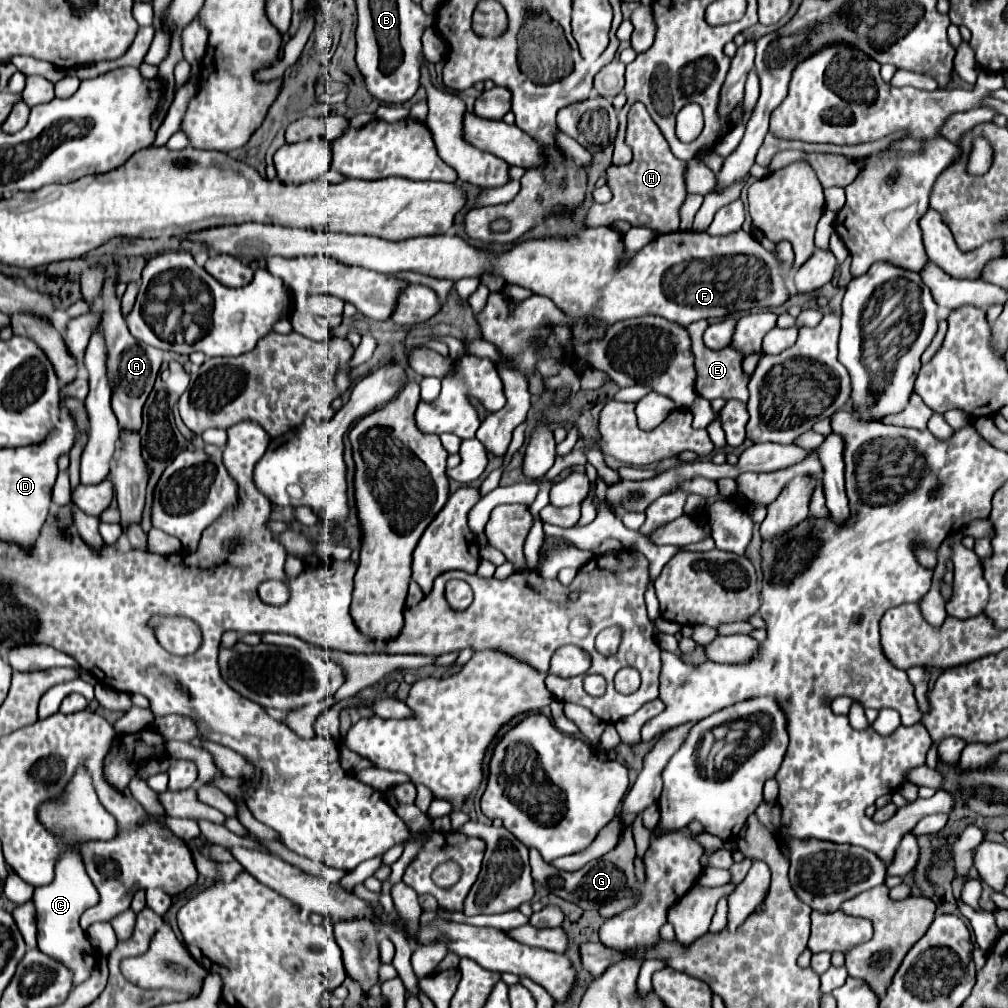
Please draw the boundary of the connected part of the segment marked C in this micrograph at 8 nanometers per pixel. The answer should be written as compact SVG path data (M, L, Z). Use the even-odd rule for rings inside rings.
M75 850L61 856L57 862L55 880L47 886L35 888L33 904L37 910L37 944L43 954L63 964L73 974L73 988L83 984L97 966L97 950L87 940L87 934L79 926L81 914L99 902L99 892L93 886L91 878L85 872L83 862L79 862L79 854Z

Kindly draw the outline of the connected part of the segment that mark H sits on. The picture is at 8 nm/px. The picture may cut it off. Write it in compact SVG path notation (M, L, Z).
M635 102L627 114L627 146L633 150L631 164L609 166L605 170L607 186L611 188L613 200L609 204L593 204L587 210L585 226L611 226L617 220L627 220L631 226L647 226L659 234L679 230L679 208L687 198L685 172L687 162L681 162L673 156L663 138L659 126L647 114L647 108L641 102Z

